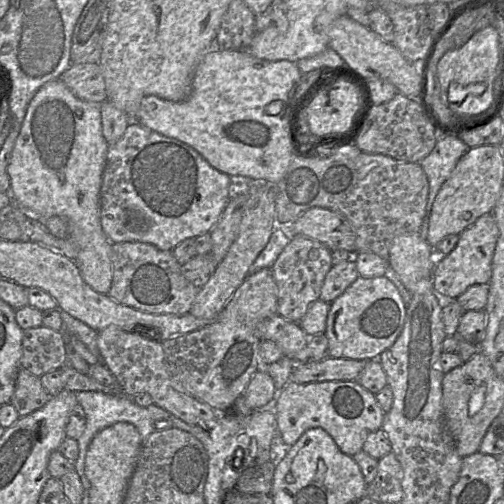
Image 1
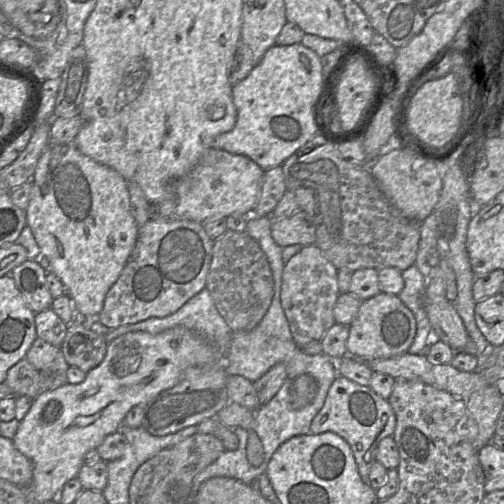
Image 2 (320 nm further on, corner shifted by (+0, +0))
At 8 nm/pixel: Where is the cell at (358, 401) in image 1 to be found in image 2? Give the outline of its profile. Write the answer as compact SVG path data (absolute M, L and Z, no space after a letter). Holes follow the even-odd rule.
M337 375L322 408L311 421L310 433L330 431L341 436L352 450L361 479L369 483L369 472L376 461L377 447L382 439L393 435L395 427L395 414L388 400L377 395L369 386L359 385Z

